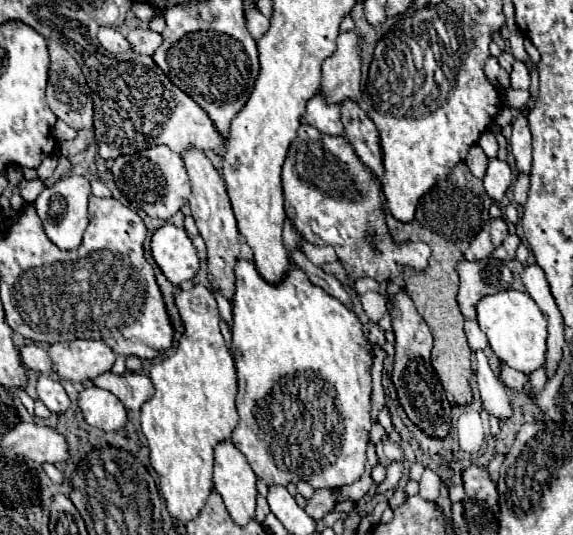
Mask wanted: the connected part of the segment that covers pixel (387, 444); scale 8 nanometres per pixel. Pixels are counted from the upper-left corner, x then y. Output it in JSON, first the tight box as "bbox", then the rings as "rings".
{"bbox":[377,439,403,467],"rings":[[[389,439],[377,443],[377,455],[379,455],[379,461],[381,461],[385,467],[387,467],[389,463],[393,463],[393,461],[403,461],[403,451],[401,451],[401,447],[399,447],[397,443],[389,441]]]}

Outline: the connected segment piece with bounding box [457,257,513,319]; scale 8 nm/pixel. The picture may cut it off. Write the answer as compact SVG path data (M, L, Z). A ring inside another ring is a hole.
M483 259L483 261L461 261L457 265L457 273L461 279L459 285L459 307L467 319L475 319L477 303L491 293L507 289L513 281L509 267L499 259Z

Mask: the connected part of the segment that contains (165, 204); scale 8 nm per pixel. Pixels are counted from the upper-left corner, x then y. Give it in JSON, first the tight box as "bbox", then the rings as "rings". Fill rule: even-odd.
{"bbox":[111,145,191,219],"rings":[[[165,145],[139,151],[137,155],[121,155],[113,161],[111,171],[115,177],[117,189],[129,201],[129,205],[143,211],[149,217],[161,217],[161,219],[173,217],[187,203],[191,195],[189,177],[181,155],[177,155]]]}

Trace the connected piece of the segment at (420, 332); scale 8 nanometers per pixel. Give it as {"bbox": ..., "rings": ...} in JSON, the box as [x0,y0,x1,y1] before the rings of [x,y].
{"bbox":[393,291,451,439],"rings":[[[399,291],[393,297],[393,331],[395,331],[395,365],[393,365],[393,385],[397,389],[397,399],[413,425],[417,425],[425,435],[435,439],[445,439],[451,429],[451,403],[447,401],[445,389],[431,365],[433,335],[427,323],[421,319],[409,295]]]}

